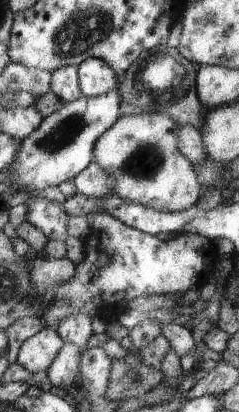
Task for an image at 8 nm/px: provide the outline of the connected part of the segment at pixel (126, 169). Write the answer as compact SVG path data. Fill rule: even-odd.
M147 113L121 117L115 126L112 126L96 142L96 160L114 180L114 192L125 200L138 202L158 211L181 212L198 204L202 198L203 185L198 179L194 164L180 151L178 128L180 124L168 115Z

